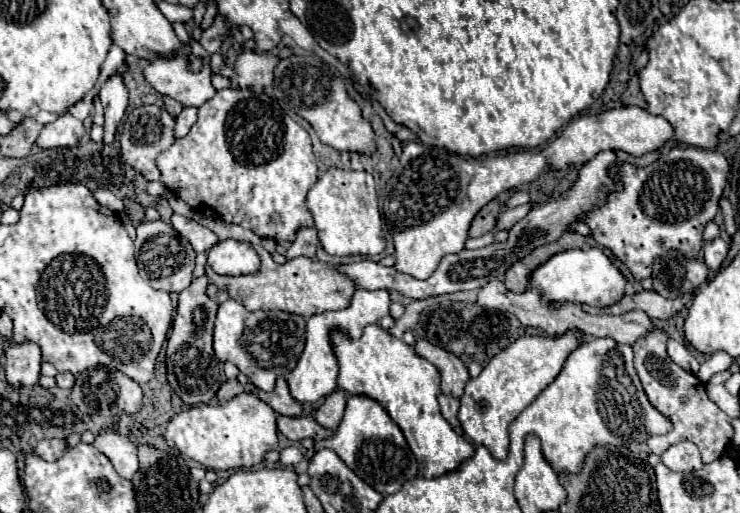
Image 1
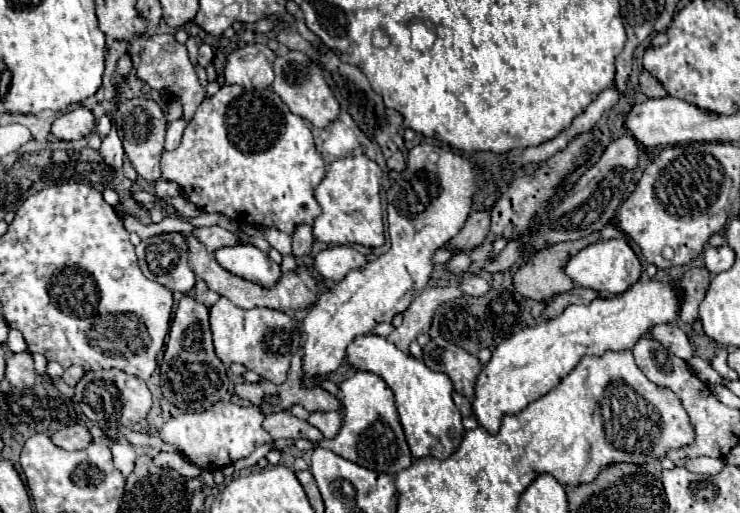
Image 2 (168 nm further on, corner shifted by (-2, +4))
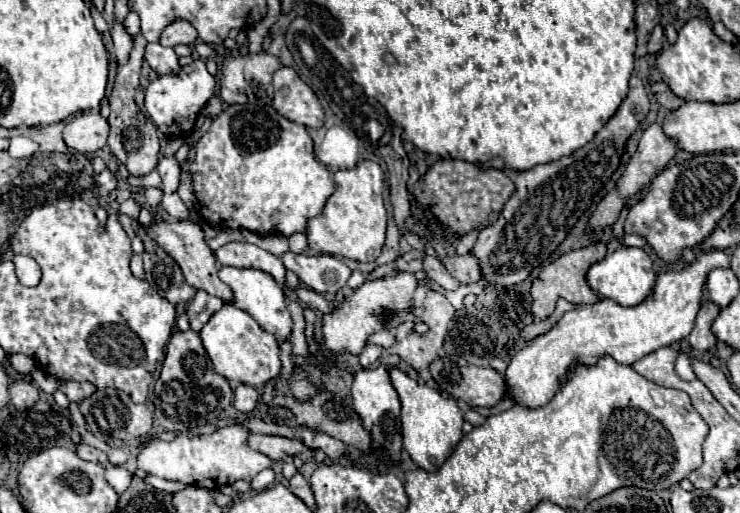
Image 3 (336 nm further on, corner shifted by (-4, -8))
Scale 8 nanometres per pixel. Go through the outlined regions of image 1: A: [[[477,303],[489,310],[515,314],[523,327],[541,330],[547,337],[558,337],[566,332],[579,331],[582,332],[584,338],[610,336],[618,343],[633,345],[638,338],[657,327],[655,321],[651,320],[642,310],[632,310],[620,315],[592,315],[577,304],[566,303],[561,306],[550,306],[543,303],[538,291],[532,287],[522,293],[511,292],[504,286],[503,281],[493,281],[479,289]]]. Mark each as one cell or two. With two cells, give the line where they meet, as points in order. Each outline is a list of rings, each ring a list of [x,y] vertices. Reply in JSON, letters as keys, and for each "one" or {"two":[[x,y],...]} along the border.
{"A":"one"}

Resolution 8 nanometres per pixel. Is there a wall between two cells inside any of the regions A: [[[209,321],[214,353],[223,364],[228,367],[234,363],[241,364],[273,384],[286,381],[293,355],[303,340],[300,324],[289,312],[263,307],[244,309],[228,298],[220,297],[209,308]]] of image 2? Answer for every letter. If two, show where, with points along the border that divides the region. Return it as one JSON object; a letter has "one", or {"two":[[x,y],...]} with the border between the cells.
{"A":"one"}

